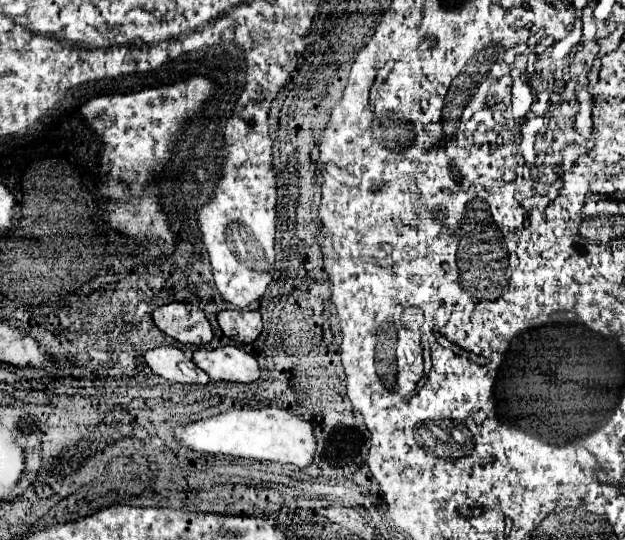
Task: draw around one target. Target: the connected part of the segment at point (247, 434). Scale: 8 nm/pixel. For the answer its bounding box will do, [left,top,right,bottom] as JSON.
[172,408,316,466]

